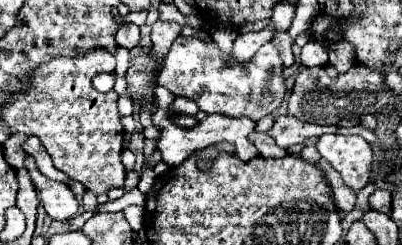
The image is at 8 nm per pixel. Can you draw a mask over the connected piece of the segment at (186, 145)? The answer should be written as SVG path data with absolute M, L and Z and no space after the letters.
M158 85L155 89L157 110L152 114L152 121L156 126L161 127L161 154L163 154L163 160L169 166L181 164L189 154L193 154L197 150L203 150L203 148L215 146L215 144L225 144L225 142L233 146L233 154L237 158L241 158L241 160L251 160L251 158L257 156L257 148L247 138L255 130L255 122L251 118L247 118L247 116L237 116L235 118L235 116L211 114L211 116L207 116L203 122L199 122L193 128L181 128L181 126L175 126L175 124L167 122L165 118L165 112L167 112L167 108L169 108L174 99L175 96L165 87Z

